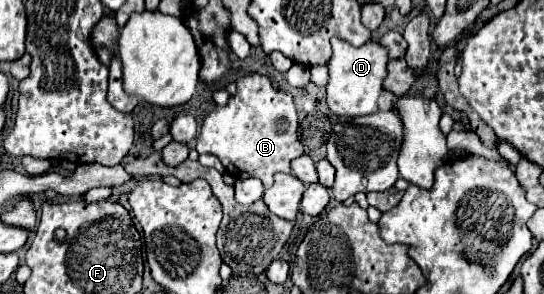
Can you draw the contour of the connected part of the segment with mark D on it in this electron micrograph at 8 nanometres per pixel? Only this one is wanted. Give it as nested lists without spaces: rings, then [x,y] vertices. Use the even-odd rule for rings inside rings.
[[[333,37],[333,55],[329,59],[329,81],[327,81],[327,105],[339,117],[357,117],[377,113],[377,99],[383,91],[383,79],[387,75],[387,51],[381,43],[373,41],[361,47]]]

